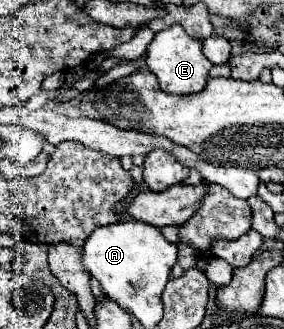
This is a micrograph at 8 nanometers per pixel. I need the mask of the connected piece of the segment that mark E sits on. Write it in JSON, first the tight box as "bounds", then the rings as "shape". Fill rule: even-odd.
{"bounds":[146,25,212,95],"shape":[[[172,25],[152,39],[146,51],[146,65],[150,73],[156,75],[162,91],[174,95],[190,95],[202,91],[206,87],[208,71],[212,69],[212,63],[202,53],[202,41],[190,37],[182,25]]]}

